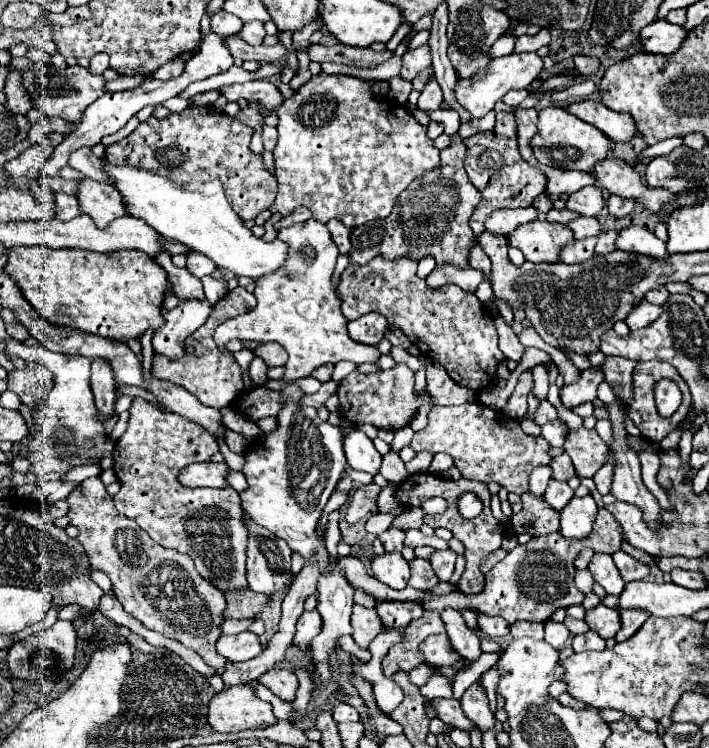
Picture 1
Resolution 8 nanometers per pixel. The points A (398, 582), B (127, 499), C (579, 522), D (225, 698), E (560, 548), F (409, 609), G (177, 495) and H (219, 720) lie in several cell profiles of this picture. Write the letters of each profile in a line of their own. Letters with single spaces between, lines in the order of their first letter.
A
B G
C
D H
E
F

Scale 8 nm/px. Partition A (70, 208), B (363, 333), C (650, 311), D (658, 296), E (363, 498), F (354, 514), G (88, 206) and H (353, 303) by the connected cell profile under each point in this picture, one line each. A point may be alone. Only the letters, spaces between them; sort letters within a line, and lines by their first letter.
A
B
C
D
E F
G
H

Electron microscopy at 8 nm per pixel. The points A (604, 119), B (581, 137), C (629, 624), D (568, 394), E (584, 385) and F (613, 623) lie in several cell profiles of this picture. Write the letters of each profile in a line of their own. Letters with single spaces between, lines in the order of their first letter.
A
B
C
D E
F

